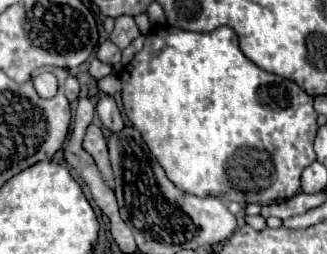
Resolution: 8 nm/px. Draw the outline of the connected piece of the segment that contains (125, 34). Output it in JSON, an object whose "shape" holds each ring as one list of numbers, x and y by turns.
{"shape":[[131,16,115,18,115,28,111,32,113,44,117,44,121,50,125,50,137,36,139,36,139,28]]}

